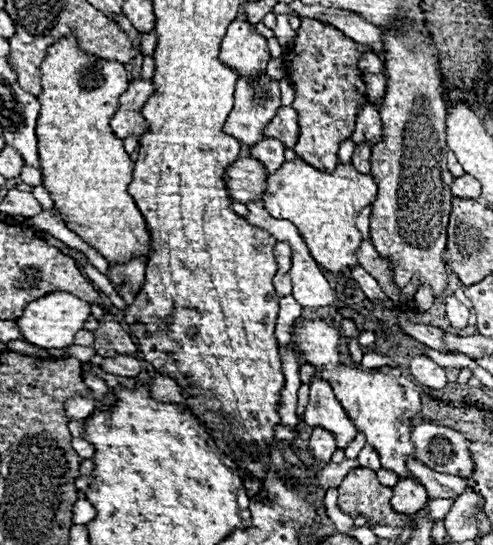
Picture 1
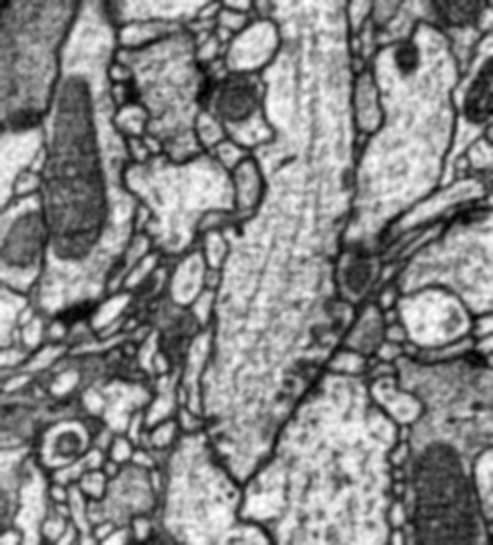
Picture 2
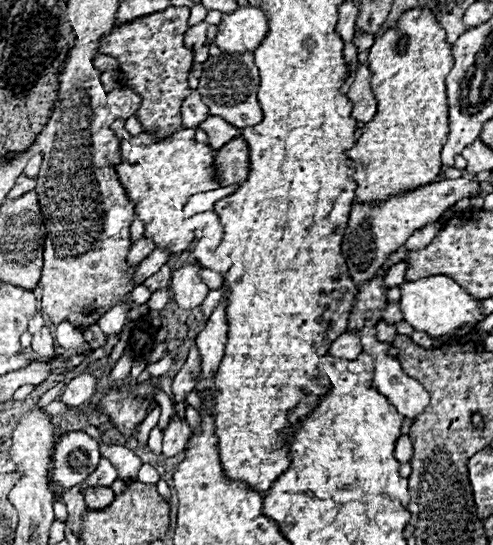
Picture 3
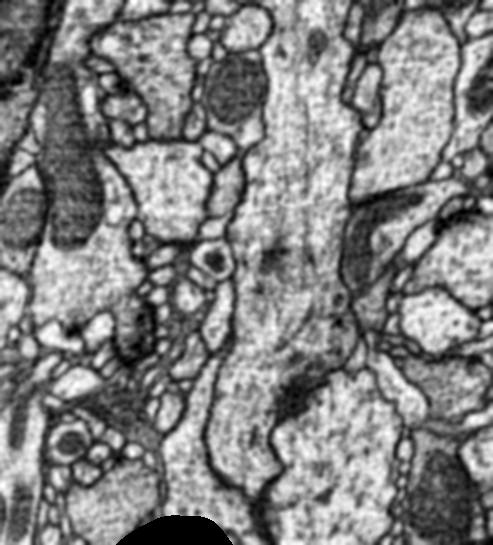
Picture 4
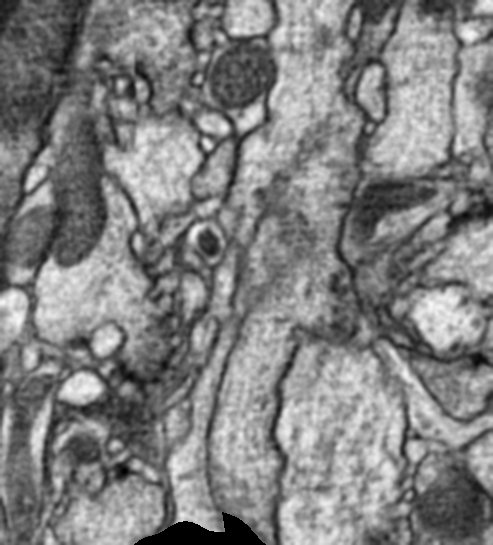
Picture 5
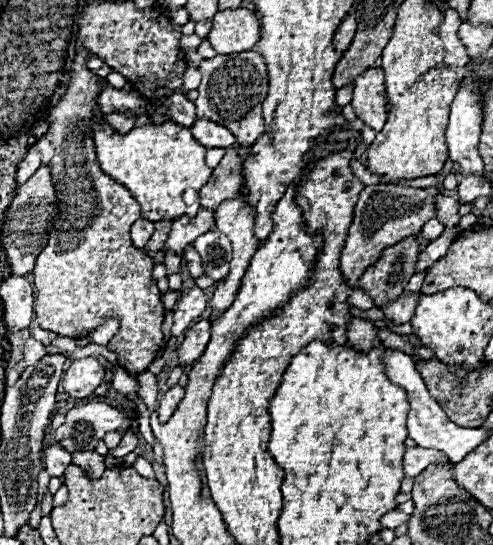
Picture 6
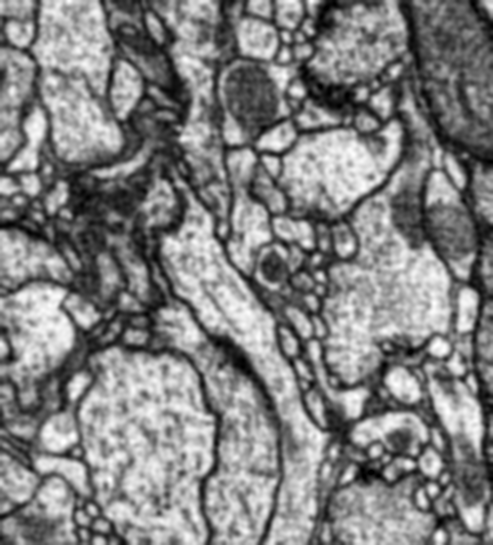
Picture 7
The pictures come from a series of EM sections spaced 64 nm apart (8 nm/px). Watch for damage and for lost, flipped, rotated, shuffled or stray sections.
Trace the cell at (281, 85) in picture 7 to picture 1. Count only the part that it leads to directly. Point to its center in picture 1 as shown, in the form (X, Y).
(256, 101)

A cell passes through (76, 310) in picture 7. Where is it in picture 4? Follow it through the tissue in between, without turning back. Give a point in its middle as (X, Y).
(392, 326)

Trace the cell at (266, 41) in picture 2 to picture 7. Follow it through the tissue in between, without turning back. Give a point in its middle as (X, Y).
(254, 40)

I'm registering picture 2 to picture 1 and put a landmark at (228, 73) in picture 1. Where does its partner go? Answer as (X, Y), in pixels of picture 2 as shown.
(270, 76)

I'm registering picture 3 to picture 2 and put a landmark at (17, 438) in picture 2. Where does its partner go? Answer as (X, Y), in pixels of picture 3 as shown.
(21, 455)

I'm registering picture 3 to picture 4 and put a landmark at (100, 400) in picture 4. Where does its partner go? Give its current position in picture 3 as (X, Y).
(112, 410)

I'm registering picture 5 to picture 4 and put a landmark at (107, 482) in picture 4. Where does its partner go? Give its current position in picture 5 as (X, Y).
(111, 495)

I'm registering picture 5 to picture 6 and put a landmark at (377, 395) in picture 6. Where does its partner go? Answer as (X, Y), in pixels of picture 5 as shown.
(378, 385)

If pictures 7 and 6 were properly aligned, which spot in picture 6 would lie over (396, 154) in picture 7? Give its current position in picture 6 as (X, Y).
(91, 145)

